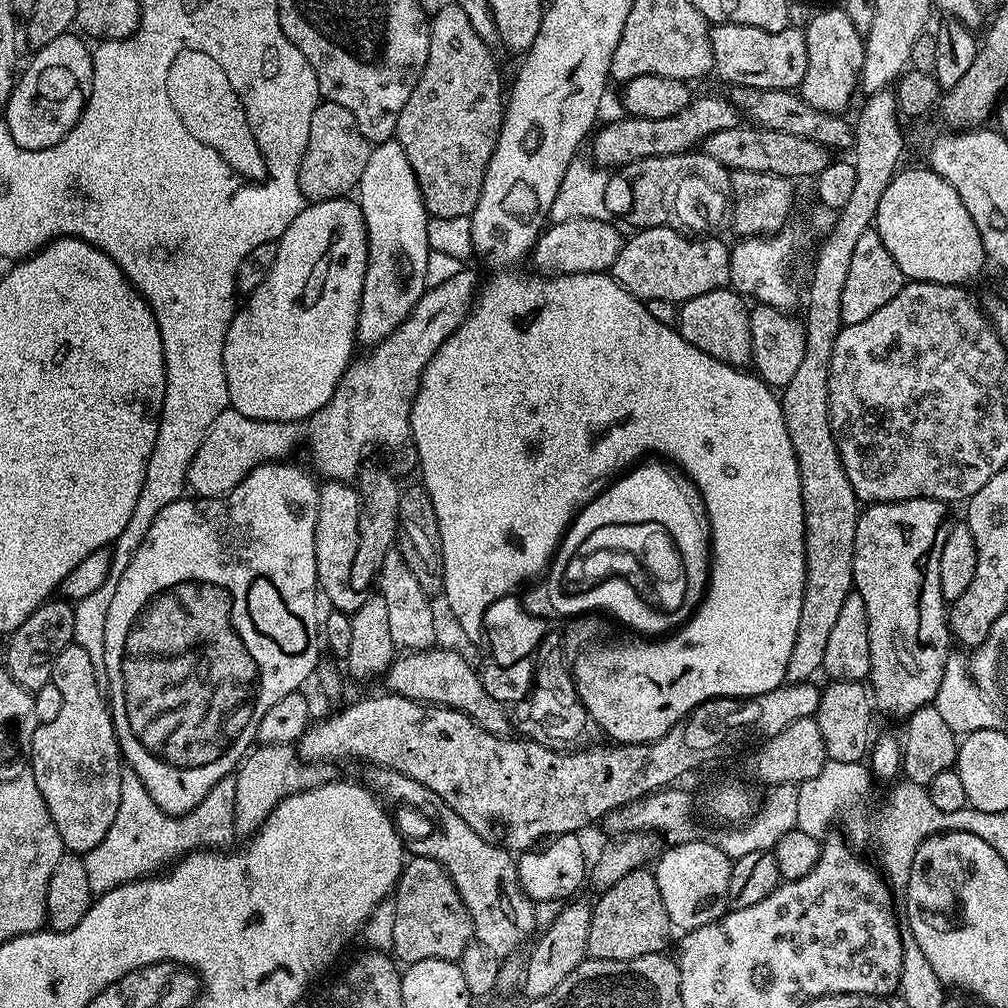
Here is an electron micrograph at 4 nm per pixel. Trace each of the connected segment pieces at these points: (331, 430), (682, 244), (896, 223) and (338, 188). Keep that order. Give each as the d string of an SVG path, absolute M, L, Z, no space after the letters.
M468 270L454 274L447 282L431 285L410 315L375 345L365 360L353 359L327 406L303 422L246 418L231 406L224 408L190 462L187 487L191 491L193 488L197 497L219 498L238 487L258 466L291 457L288 455L303 440L308 443L315 475L324 480L355 481L360 467L371 457L368 455L376 451L384 452L383 459L393 473L415 473L418 461L412 437L412 403L420 379L430 358L468 317L477 295L478 280L476 284L475 274Z
M671 226L667 228L641 228L623 241L611 275L632 296L645 302L649 300L674 300L683 302L698 298L710 290L727 288L730 284L729 245L712 238L693 238Z
M927 166L921 168L908 168L897 171L892 181L886 186L886 190L882 193L881 202L878 204L876 218L874 221L874 231L880 235L882 242L886 242L886 250L890 250L894 262L898 262L898 270L902 270L902 274L909 281L925 280L926 282L934 282L935 284L955 284L957 286L967 285L967 280L972 280L980 272L980 267L986 264L984 247L982 246L982 238L978 234L978 226L974 226L974 218L970 218L970 210L966 210L966 206L962 206L962 198L958 198L958 190L954 190L954 186L950 186L950 182L946 182L946 178L942 178L933 172Z
M329 100L321 102L310 118L310 138L306 142L298 174L298 186L305 201L347 197L351 188L353 191L359 185L372 150L373 145L364 137L362 130L358 130L358 122L354 122L354 114L350 114L346 106L338 106L338 102Z

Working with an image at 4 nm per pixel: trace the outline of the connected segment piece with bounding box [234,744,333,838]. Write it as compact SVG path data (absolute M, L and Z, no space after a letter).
M265 744L249 751L235 773L238 790L234 797L234 826L237 833L244 838L251 837L283 797L329 783L333 776L328 768L331 767L324 762L301 762L297 749L290 744Z

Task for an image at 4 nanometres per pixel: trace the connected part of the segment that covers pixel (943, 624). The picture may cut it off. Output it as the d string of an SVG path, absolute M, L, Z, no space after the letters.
M899 500L893 504L867 505L856 518L852 583L862 602L866 602L872 667L870 695L875 707L888 716L907 718L920 708L929 707L942 682L950 633L946 601L939 588L939 558L950 527L948 508L943 500Z

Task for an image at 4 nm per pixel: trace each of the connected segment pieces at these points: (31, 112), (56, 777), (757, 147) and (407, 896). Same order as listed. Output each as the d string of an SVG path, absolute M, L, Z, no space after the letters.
M65 34L60 39L50 42L39 49L36 56L28 64L28 72L19 73L18 86L13 87L10 103L7 105L8 117L6 123L12 130L14 142L22 148L29 148L31 152L38 152L41 148L51 148L74 127L76 119L82 114L84 103L92 89L92 54L83 39L75 40L72 34Z
M73 642L54 657L51 666L51 682L58 686L59 693L62 694L62 708L52 722L37 723L32 739L30 767L34 770L34 782L38 782L38 790L42 790L46 810L50 810L54 826L58 826L58 834L65 849L83 854L94 850L94 846L98 846L98 842L106 838L118 814L118 802L122 798L122 753L120 743L116 741L110 704L98 675L97 661L96 664L92 661L91 654L79 642Z
M737 126L730 130L718 130L702 141L702 151L714 158L729 173L738 170L754 170L762 174L778 174L789 178L808 176L814 178L830 163L829 149L810 138L798 138L798 134L786 134L778 130L766 130L759 126L744 128Z
M420 854L413 860L411 857L405 863L394 889L394 903L394 930L391 951L401 965L407 966L430 958L459 961L461 954L466 950L466 946L473 943L472 919L454 886L451 876L438 861L431 860L426 854Z

